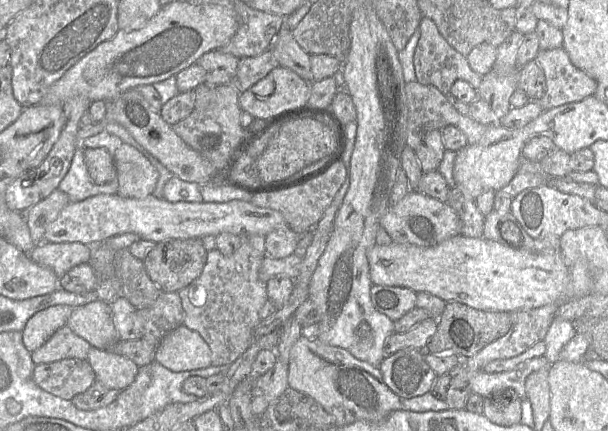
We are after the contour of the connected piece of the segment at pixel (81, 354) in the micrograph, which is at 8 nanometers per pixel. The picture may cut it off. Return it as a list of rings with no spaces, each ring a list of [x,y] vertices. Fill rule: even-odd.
[[[67,325],[58,329],[40,348],[31,352],[33,362],[51,363],[67,358],[86,360],[92,346]]]

